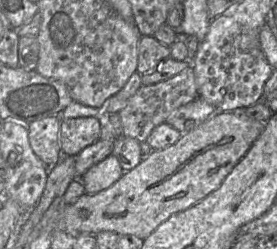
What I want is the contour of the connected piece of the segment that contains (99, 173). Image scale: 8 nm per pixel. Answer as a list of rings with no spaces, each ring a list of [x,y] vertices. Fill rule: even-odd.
[[[109,155],[104,160],[94,164],[81,177],[85,192],[96,194],[108,189],[123,175],[119,160],[114,155]]]

